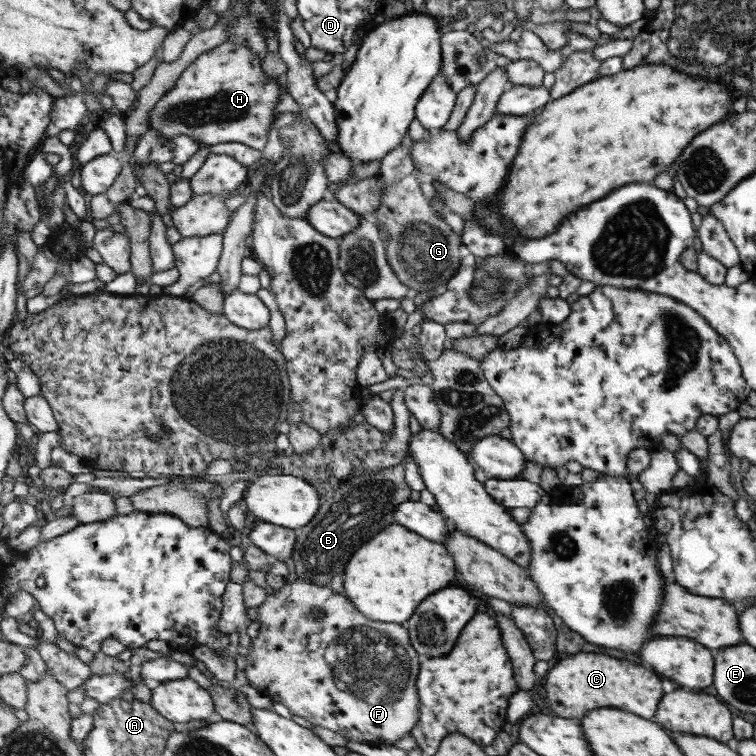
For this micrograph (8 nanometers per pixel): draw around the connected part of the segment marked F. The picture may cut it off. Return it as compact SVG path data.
M299 576L295 582L291 582L291 584L286 583L279 590L275 591L275 594L268 596L267 602L259 609L259 619L261 620L260 624L257 624L257 636L252 640L250 651L247 654L247 665L244 671L245 677L252 685L261 688L272 701L287 707L291 714L306 719L315 725L344 734L351 741L373 744L380 744L385 740L401 740L407 734L411 736L413 728L421 722L421 700L419 700L416 682L423 657L413 647L407 625L379 623L368 620L347 596L339 596L331 588L313 584L312 581L305 580L305 578Z

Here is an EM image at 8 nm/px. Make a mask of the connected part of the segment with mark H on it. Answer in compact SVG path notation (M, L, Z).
M226 42L205 54L201 54L190 64L175 82L175 88L165 93L162 100L151 110L151 127L167 137L187 135L195 141L207 144L238 142L258 149L267 146L268 132L277 116L277 108L281 106L281 93L285 86L281 78L274 78L264 71L263 59L255 56L252 49L242 44Z

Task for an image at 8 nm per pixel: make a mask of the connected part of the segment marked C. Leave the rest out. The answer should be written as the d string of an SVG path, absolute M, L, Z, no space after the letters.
M581 652L561 656L545 678L546 694L553 713L570 719L584 719L597 708L619 708L651 718L663 694L659 676L636 663L602 653Z

